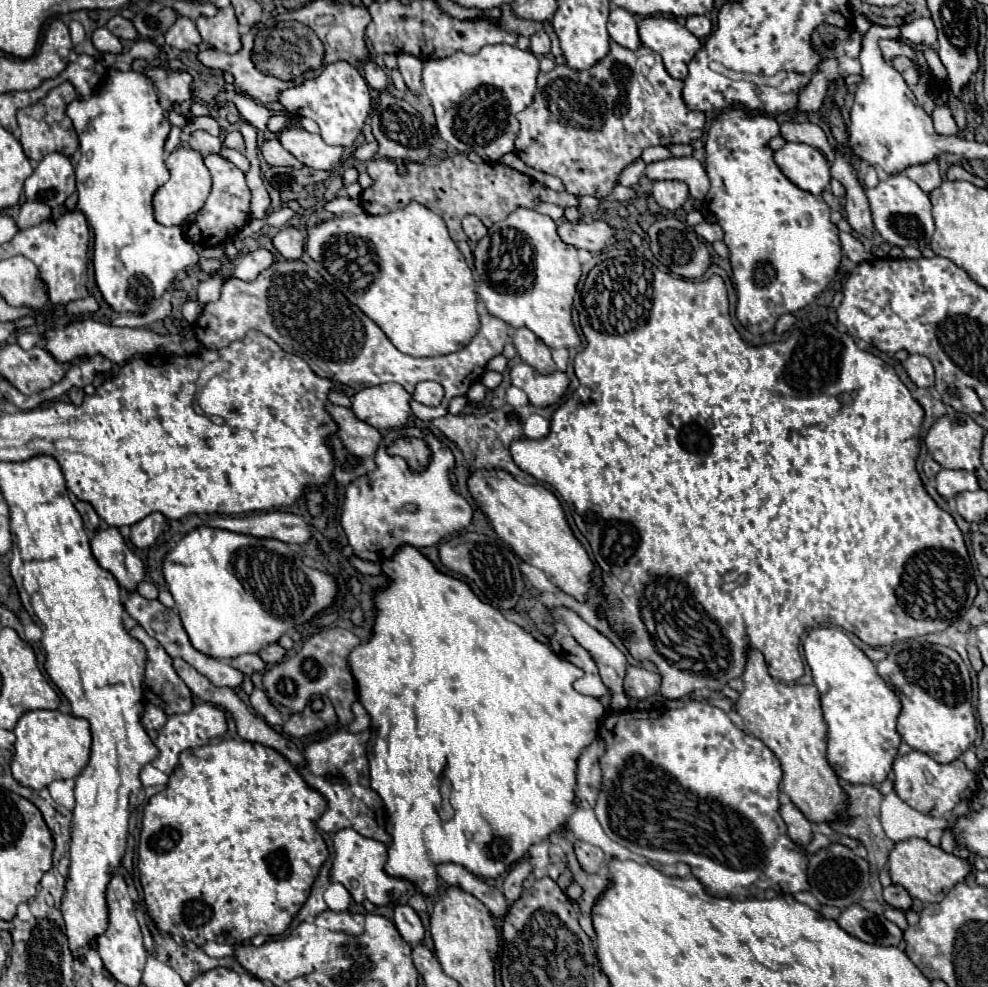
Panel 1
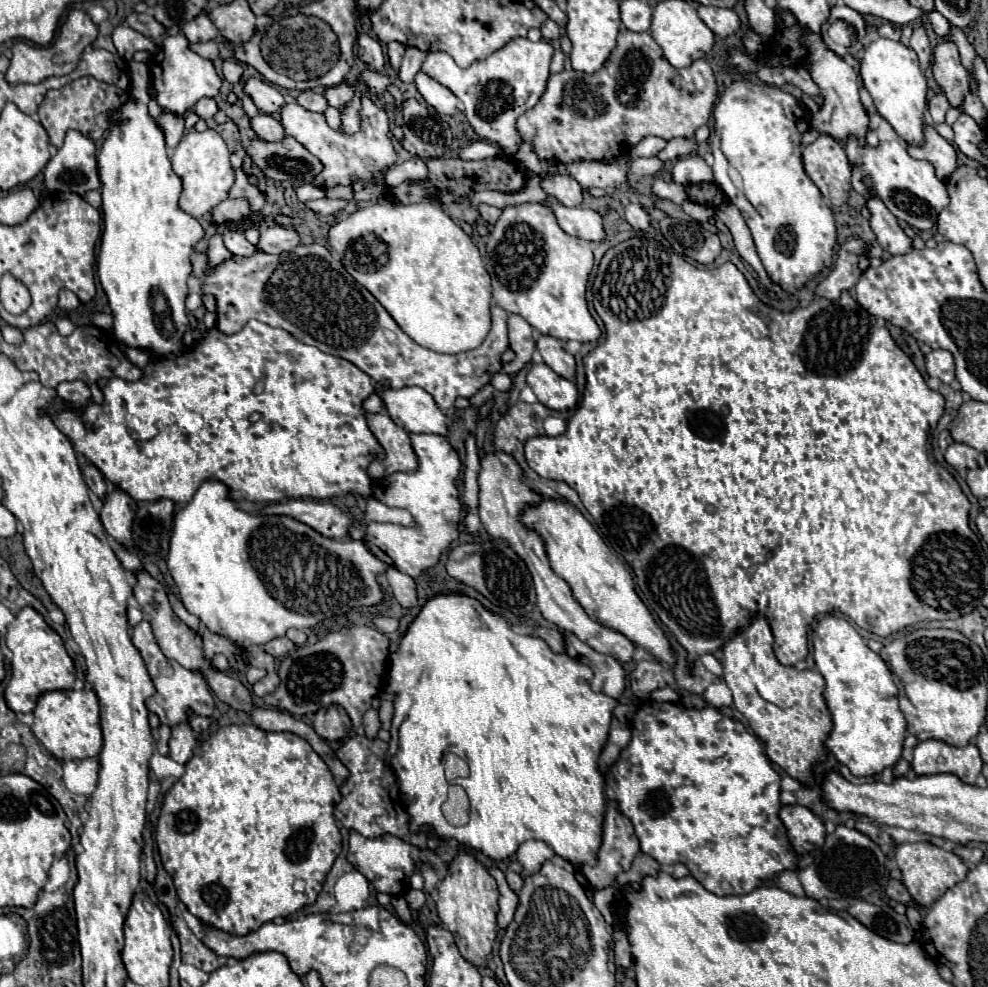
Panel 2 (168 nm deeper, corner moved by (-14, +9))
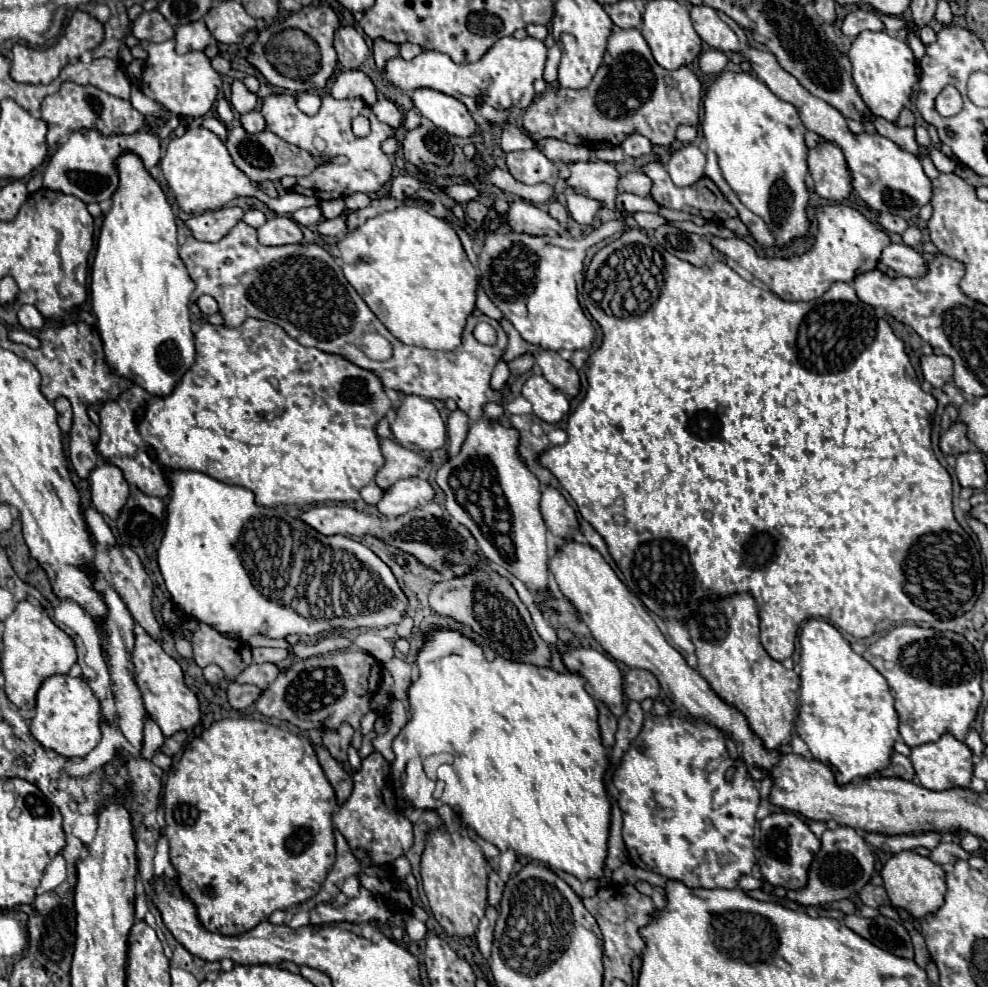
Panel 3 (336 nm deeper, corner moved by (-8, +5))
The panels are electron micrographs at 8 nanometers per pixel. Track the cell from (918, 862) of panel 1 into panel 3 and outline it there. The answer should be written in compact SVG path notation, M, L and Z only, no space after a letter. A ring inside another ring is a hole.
M903 851L893 855L881 869L883 887L893 909L905 909L913 917L923 917L937 911L945 903L945 871L933 863L929 857L915 855L913 851Z

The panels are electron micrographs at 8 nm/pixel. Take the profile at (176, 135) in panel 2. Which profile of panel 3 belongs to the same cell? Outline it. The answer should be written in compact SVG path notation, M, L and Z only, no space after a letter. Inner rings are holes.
M85 129L85 135L75 131L49 159L47 169L43 173L43 187L69 193L69 195L73 193L83 203L109 201L119 187L119 175L117 175L115 161L117 161L117 155L123 155L125 151L133 151L135 155L141 155L145 169L151 169L161 159L161 139L151 135L149 131L143 131L143 133L137 131L127 137L125 135L101 135L97 129Z

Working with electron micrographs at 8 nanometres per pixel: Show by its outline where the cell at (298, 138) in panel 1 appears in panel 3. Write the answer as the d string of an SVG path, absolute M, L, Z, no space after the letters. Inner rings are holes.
M281 93L281 95L269 95L263 99L261 115L265 117L267 129L273 131L277 137L283 141L289 141L297 147L303 147L311 155L323 155L323 157L333 157L333 155L345 155L349 163L345 165L323 165L321 169L315 169L311 175L301 177L301 179L281 179L281 185L289 191L297 191L301 195L313 195L319 201L325 199L343 199L347 195L353 195L357 191L361 193L377 193L389 179L393 165L389 157L381 151L381 143L393 135L393 129L387 123L381 123L371 107L361 101L361 99L343 99L337 101L329 93L321 95L321 109L315 115L305 115L297 107L297 99L291 93ZM357 115L365 115L371 121L371 133L363 139L357 139L351 133L351 121Z

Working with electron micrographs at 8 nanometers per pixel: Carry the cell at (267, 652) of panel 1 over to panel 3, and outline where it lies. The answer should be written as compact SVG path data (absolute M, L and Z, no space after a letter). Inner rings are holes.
M265 647L253 649L253 661L255 663L279 663L285 657L287 657L285 649L265 649Z

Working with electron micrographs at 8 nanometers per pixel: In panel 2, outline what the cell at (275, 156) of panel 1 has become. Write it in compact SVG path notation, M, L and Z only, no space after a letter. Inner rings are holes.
M259 113L257 117L251 119L251 129L257 133L259 139L263 141L271 141L277 143L279 139L285 139L285 131L281 121L275 115L267 115L267 113Z

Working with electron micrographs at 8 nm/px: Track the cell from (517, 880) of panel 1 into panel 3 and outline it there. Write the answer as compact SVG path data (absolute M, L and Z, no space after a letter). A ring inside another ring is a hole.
M491 871L489 873L489 885L487 885L487 905L489 907L497 907L499 905L499 901L501 901L501 893L503 893L503 881L501 881L501 877L495 873L495 871Z

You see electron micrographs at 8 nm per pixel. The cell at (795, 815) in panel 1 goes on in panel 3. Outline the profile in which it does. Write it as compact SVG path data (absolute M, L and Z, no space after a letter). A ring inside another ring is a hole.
M771 813L757 825L757 865L761 871L761 879L769 885L781 885L785 889L799 891L807 883L809 865L813 855L819 851L821 841L811 833L811 829L795 815L795 813Z

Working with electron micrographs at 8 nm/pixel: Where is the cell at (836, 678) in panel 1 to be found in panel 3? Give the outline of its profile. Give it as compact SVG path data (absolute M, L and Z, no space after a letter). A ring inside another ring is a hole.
M809 619L801 629L801 659L799 659L799 707L795 729L797 735L805 741L811 755L835 771L839 785L851 783L855 777L869 777L877 771L883 771L889 765L893 743L899 737L897 725L899 717L893 707L895 699L883 675L871 667L861 655L857 655L841 633L823 619Z

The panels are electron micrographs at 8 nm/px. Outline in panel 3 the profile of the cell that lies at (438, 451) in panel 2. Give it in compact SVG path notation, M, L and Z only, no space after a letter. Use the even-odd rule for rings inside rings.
M401 479L385 491L383 499L377 503L377 509L385 517L397 517L409 509L431 503L433 497L435 491L425 479Z

